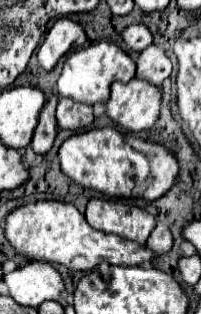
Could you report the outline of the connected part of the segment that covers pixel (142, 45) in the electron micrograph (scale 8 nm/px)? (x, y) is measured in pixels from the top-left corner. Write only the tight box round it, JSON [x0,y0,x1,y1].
[121,24,153,52]

